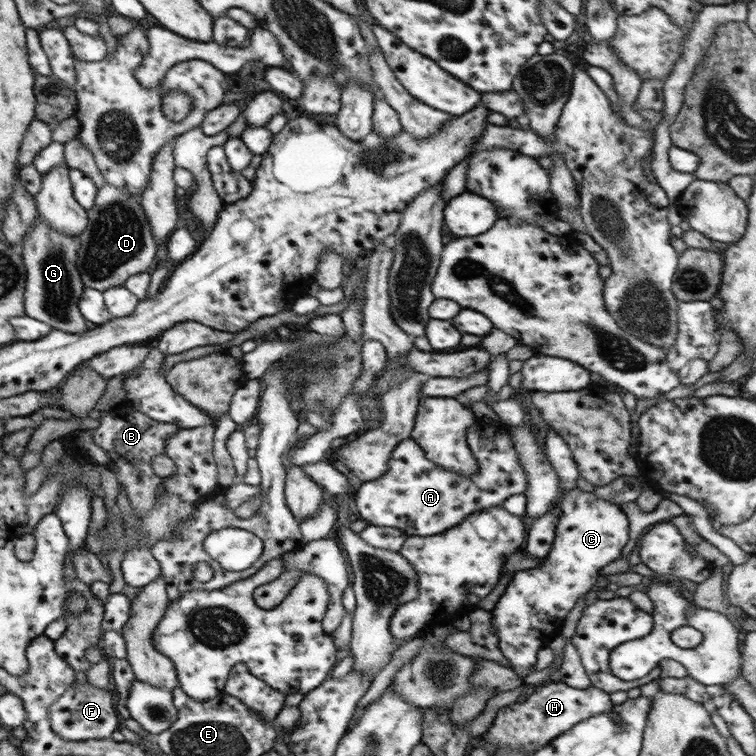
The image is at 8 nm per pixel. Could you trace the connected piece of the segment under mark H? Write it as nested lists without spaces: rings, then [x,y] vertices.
[[[556,679],[538,687],[524,702],[512,703],[498,710],[483,739],[494,746],[510,746],[532,754],[584,719],[612,710],[613,705],[610,693],[594,686],[580,690]]]

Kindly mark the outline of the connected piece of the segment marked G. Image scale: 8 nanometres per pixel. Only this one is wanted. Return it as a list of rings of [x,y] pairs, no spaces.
[[[38,216],[26,231],[20,246],[27,269],[25,315],[71,334],[88,332],[88,324],[79,309],[85,286],[77,269],[78,241],[78,237],[59,233],[47,220]]]

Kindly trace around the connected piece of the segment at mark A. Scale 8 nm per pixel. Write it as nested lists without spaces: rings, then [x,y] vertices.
[[[476,417],[475,424],[468,427],[467,443],[477,460],[477,472],[468,476],[452,473],[447,469],[441,469],[440,466],[433,465],[433,462],[425,457],[424,450],[416,444],[414,439],[405,438],[392,451],[388,472],[382,478],[364,481],[358,489],[355,500],[360,516],[364,520],[368,520],[370,525],[399,528],[407,536],[432,536],[459,525],[467,516],[475,512],[502,505],[509,496],[524,493],[528,487],[528,480],[520,466],[521,462],[517,457],[513,436],[506,430],[511,430],[511,426],[490,424]]]

